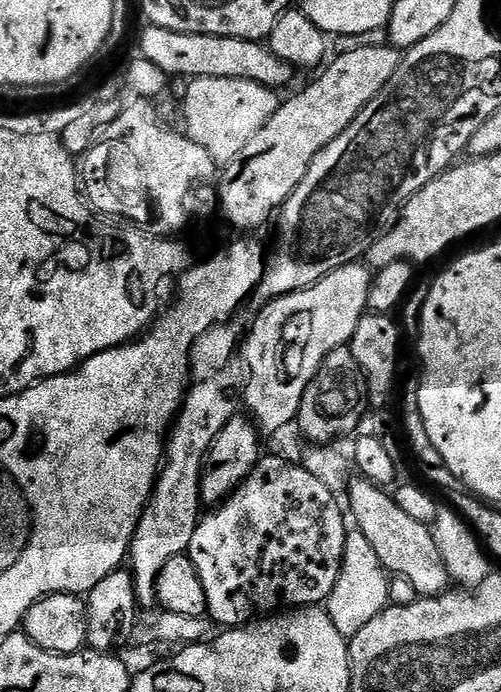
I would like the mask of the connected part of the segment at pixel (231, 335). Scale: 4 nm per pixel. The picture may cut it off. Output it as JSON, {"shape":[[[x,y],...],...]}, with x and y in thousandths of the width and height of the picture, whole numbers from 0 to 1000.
{"shape":[[[433,471],[423,474],[409,486],[399,487],[387,504],[387,538],[401,543],[401,549],[381,556],[375,571],[367,574],[367,584],[359,588],[359,600],[351,603],[333,632],[327,650],[327,669],[311,689],[311,701],[303,717],[295,721],[287,740],[279,744],[279,753],[271,762],[271,770],[263,779],[259,793],[259,825],[271,848],[271,870],[281,880],[313,877],[311,842],[315,829],[323,829],[323,818],[339,812],[339,806],[365,803],[379,789],[379,777],[387,777],[387,766],[403,744],[403,724],[399,721],[399,686],[407,678],[407,665],[415,660],[419,645],[427,633],[435,633],[435,621],[459,610],[459,604],[473,600],[471,578],[475,584],[475,566],[463,562],[463,555],[447,549],[447,536],[463,520],[463,513],[475,509],[475,491],[471,497],[471,480],[463,471]]]}

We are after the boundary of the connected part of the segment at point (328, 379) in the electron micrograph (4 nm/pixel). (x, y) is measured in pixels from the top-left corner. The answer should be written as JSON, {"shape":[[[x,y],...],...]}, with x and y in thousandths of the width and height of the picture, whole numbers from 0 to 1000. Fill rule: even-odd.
{"shape":[[[681,500],[653,514],[635,540],[627,540],[619,558],[611,558],[589,611],[599,613],[599,624],[609,630],[609,637],[663,645],[679,639],[671,636],[687,636],[713,623],[709,618],[719,613],[719,600],[727,595],[733,577],[735,553],[727,536],[715,523],[707,523],[701,501]]]}

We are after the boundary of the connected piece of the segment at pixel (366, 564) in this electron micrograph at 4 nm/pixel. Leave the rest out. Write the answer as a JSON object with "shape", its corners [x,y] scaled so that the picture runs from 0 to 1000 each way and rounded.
{"shape":[[[717,766],[697,767],[683,806],[683,824],[675,829],[675,841],[667,841],[667,853],[659,853],[651,868],[651,883],[659,899],[675,905],[675,916],[701,922],[733,905],[745,893],[754,893],[768,879],[776,877],[774,840],[778,828],[762,818],[762,806],[754,806],[747,789],[739,789],[731,772]]]}

